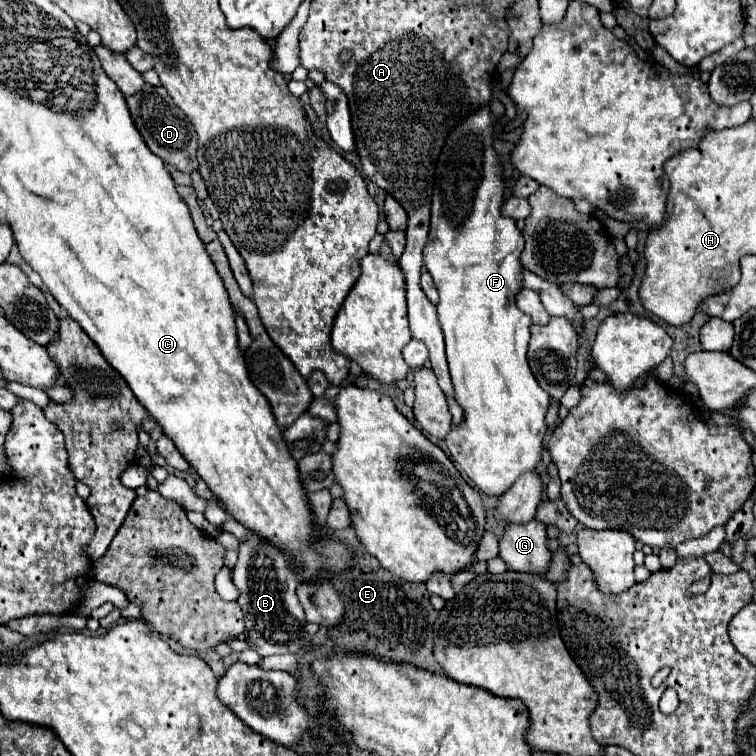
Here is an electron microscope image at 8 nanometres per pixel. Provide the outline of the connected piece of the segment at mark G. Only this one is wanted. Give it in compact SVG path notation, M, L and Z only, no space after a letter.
M529 521L527 525L509 525L499 541L499 555L509 571L545 577L551 567L545 525Z

